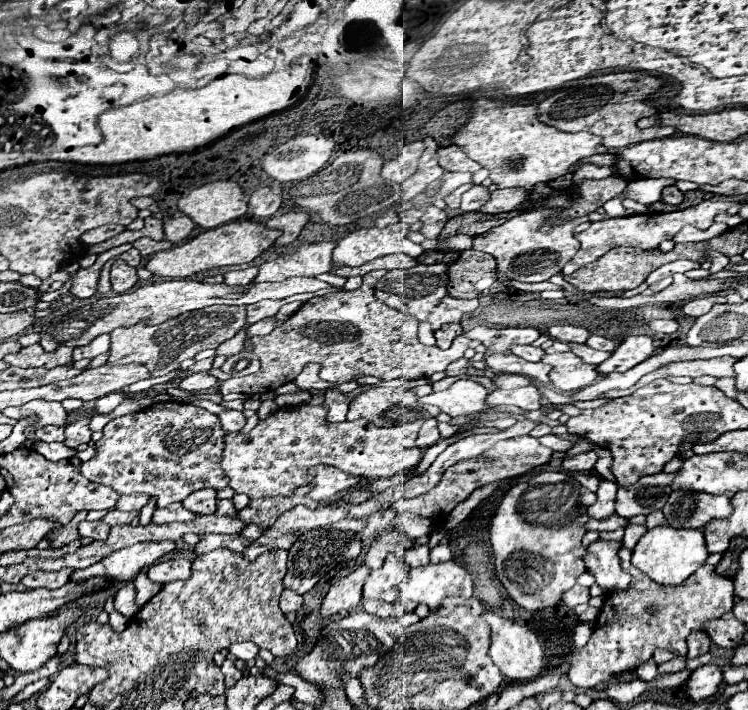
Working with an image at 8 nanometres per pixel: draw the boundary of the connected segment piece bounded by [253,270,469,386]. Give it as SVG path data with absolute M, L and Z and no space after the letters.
M383 270L369 272L363 278L363 286L355 292L339 290L339 292L329 292L325 296L315 296L307 304L303 304L291 318L287 318L281 326L277 326L271 334L257 336L257 340L253 340L253 352L259 356L261 364L265 364L265 368L259 368L255 372L257 384L279 384L281 386L285 384L285 380L291 382L297 378L293 376L293 372L297 372L297 368L305 368L311 362L321 364L321 378L331 384L349 382L355 374L367 374L367 376L375 376L381 380L429 378L437 372L443 372L451 362L463 358L463 352L469 348L469 338L457 336L451 348L447 350L441 350L439 346L423 346L417 340L417 326L419 326L417 318L405 312L397 312L395 308L385 306L373 296L375 282L383 274L385 274Z

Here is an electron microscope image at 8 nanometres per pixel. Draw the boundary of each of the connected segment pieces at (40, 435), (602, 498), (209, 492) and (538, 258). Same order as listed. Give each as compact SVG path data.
M43 426L35 432L37 440L43 442L63 442L65 434L63 434L63 426Z
M601 480L599 490L597 490L597 502L587 510L589 516L603 520L615 514L615 492L617 492L617 484L611 480Z
M203 488L197 490L193 494L189 494L183 500L183 506L191 512L199 512L199 514L213 514L217 510L217 490L213 488Z
M539 210L531 214L517 214L505 224L491 228L485 234L479 234L473 238L473 250L479 252L489 252L497 260L497 272L499 276L507 280L517 280L517 282L543 282L549 280L551 276L559 274L563 266L577 254L579 242L573 236L573 230L581 224L583 218L567 220L557 224L551 232L541 234L537 228L541 222L549 218L549 210Z

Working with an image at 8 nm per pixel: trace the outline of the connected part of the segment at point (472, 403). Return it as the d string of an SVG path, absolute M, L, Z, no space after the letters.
M457 380L447 390L431 392L429 396L419 398L421 404L435 404L441 408L441 412L449 414L451 418L467 416L473 412L485 410L485 398L487 388L483 388L475 380Z

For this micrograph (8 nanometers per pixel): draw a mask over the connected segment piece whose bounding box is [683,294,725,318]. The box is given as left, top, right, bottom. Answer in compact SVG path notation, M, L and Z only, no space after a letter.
M713 294L713 296L703 296L703 298L693 298L693 300L689 300L689 302L683 306L683 312L685 312L687 316L691 316L691 318L699 318L701 314L709 312L711 306L721 304L721 302L725 302L725 296L723 296L723 294Z

